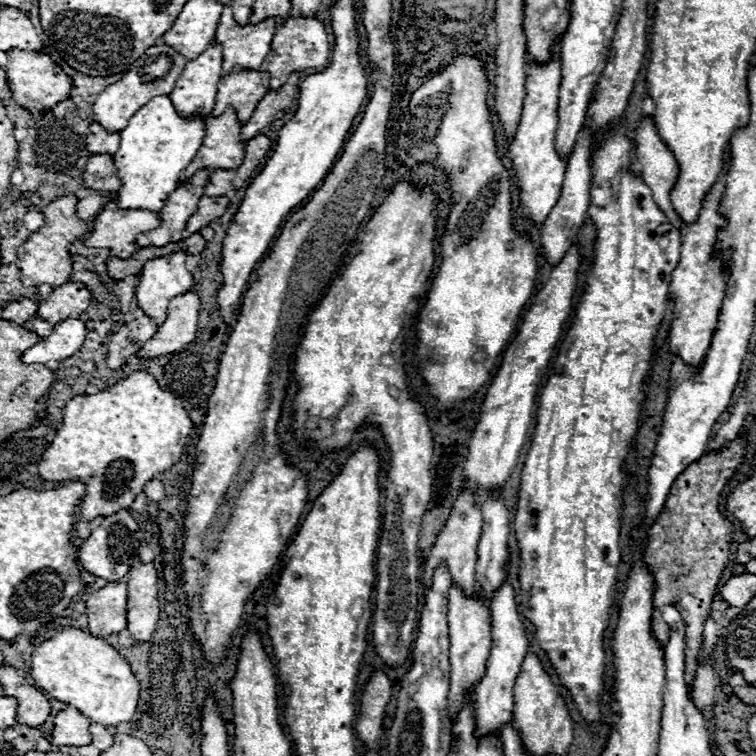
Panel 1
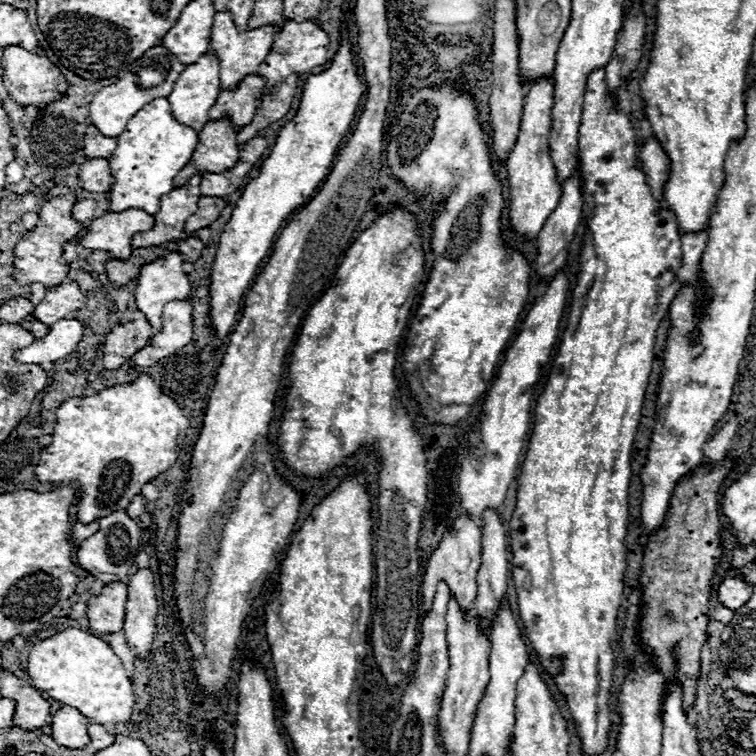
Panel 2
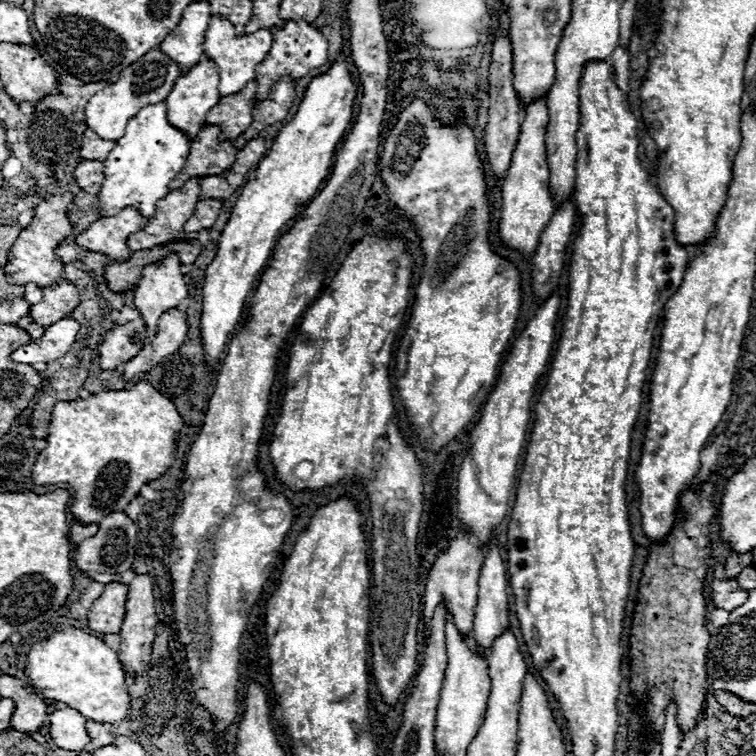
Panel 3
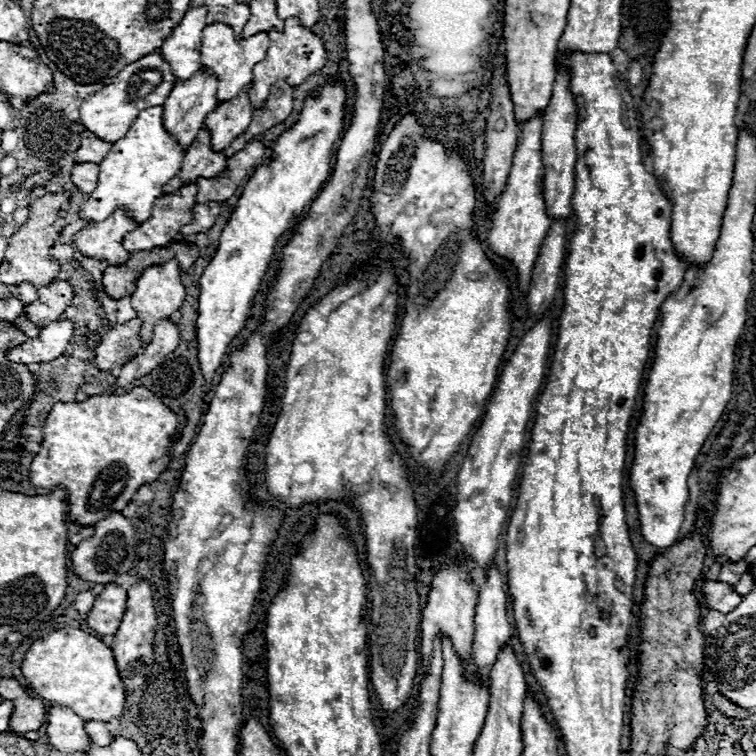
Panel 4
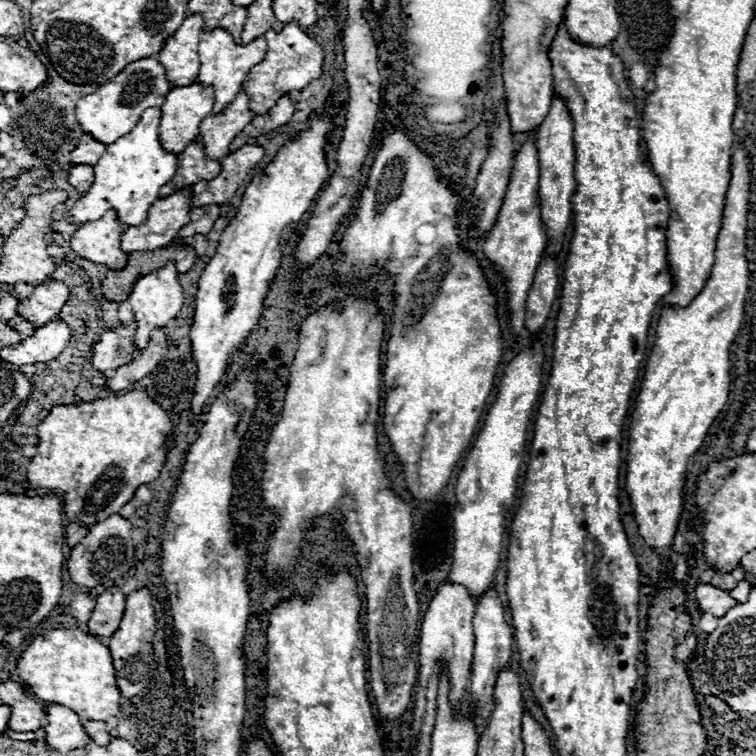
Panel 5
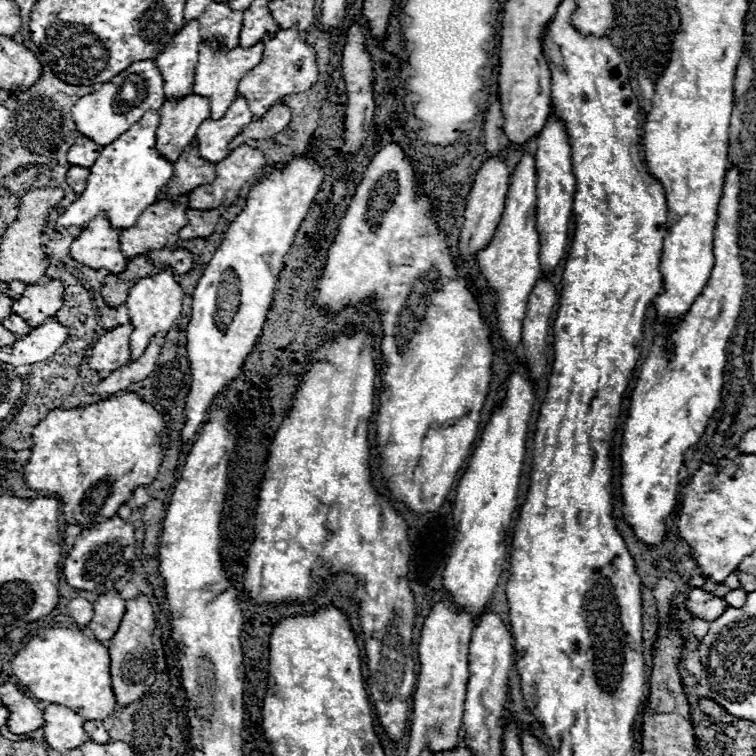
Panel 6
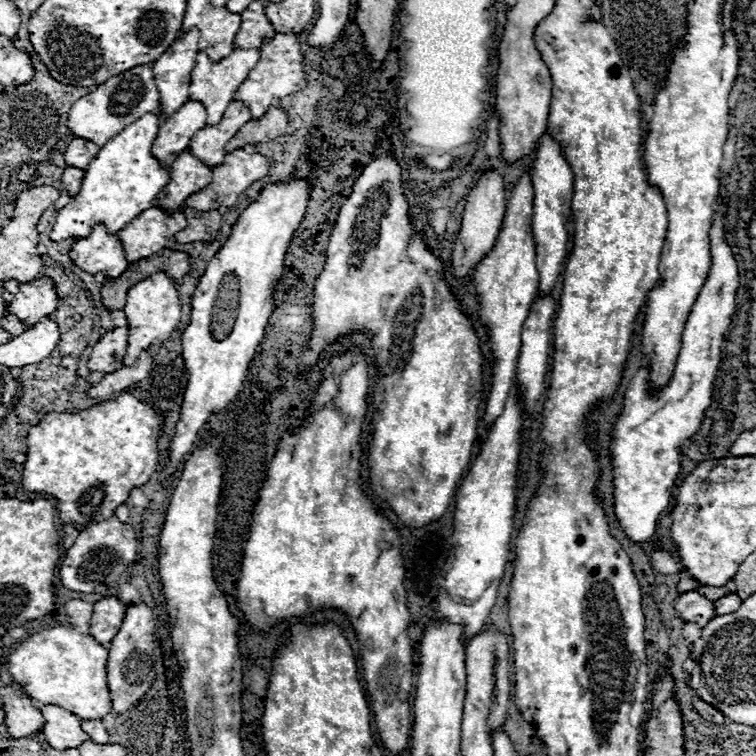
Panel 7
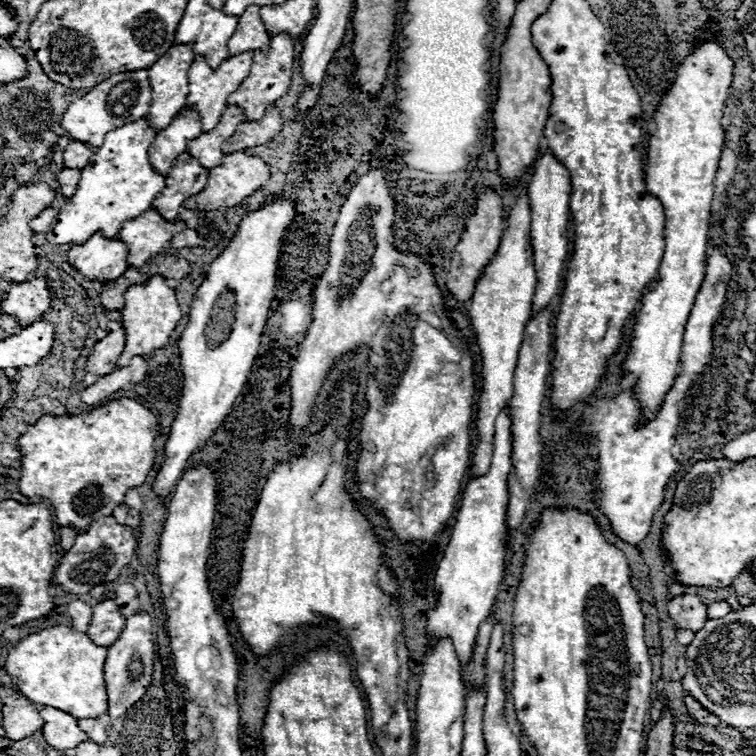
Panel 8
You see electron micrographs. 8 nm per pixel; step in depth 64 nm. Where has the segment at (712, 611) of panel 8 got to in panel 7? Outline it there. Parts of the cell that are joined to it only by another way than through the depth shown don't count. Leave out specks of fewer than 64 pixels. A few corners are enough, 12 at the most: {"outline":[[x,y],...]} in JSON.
{"outline":[[738,594],[716,600],[716,614],[738,610]]}

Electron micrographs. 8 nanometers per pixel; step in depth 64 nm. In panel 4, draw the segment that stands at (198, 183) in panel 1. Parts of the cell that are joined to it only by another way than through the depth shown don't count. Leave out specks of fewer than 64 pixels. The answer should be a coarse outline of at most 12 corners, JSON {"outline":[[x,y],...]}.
{"outline":[[192,182],[156,200],[124,248],[158,248],[192,220]]}

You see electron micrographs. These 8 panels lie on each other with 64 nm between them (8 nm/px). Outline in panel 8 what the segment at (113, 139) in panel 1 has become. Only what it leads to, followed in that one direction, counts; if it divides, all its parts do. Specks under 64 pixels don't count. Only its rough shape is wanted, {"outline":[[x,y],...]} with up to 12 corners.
{"outline":[[74,140],[64,150],[66,168],[88,164],[94,146]]}

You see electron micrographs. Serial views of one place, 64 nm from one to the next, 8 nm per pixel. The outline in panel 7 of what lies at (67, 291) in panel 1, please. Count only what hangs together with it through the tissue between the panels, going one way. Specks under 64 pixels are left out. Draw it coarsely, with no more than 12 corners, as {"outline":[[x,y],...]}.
{"outline":[[50,278],[20,284],[8,312],[26,326],[58,306]]}

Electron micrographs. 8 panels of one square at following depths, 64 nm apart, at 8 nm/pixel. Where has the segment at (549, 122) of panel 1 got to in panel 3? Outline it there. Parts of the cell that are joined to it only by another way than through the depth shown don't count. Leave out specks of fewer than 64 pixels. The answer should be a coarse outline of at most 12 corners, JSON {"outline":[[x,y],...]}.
{"outline":[[548,98],[526,108],[502,184],[498,238],[530,256],[556,210]]}

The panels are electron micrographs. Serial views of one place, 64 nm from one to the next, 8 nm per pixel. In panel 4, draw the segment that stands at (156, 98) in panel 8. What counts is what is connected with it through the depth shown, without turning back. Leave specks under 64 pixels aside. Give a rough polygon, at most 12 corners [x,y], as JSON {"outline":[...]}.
{"outline":[[190,8],[164,40],[160,54],[176,78],[200,64],[206,8]]}

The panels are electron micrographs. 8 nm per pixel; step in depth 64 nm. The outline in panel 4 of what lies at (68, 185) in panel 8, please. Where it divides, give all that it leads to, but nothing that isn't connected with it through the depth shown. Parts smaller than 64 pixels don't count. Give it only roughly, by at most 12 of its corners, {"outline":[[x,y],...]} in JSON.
{"outline":[[76,164],[72,182],[92,194],[98,184],[98,164]]}

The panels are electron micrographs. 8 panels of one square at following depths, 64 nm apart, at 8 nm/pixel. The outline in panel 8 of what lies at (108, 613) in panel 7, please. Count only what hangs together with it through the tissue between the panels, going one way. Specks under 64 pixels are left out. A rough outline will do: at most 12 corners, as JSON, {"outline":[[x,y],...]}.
{"outline":[[114,600],[92,608],[88,636],[110,646],[124,628],[124,616]]}

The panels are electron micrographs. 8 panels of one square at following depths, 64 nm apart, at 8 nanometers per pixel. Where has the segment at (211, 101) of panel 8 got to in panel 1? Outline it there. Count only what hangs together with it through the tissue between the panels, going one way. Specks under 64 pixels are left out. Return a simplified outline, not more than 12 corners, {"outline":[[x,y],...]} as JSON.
{"outline":[[224,6],[216,42],[222,74],[258,70],[270,54],[276,18],[240,26]]}

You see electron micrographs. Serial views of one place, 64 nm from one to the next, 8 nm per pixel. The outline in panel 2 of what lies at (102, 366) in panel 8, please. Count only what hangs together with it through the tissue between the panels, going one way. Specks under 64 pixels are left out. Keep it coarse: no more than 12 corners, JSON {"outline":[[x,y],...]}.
{"outline":[[146,318],[114,328],[104,366],[120,368],[152,338]]}

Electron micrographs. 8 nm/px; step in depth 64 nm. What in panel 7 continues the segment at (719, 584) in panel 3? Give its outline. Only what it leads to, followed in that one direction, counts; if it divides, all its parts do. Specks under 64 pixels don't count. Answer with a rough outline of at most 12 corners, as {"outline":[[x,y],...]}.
{"outline":[[696,590],[674,604],[686,622],[706,626],[716,616],[714,602]]}

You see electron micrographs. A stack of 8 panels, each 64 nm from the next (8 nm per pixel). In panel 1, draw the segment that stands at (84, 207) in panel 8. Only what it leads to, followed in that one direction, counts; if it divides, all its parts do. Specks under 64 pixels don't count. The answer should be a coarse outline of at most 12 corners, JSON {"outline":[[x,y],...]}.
{"outline":[[152,98],[120,132],[120,208],[162,210],[202,116]]}

